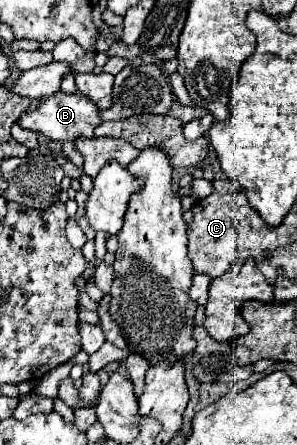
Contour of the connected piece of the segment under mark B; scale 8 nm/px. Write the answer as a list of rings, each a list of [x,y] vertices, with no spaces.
[[[57,92],[53,96],[43,98],[43,102],[39,104],[39,108],[35,112],[25,112],[19,118],[19,126],[39,132],[51,140],[75,140],[75,138],[91,138],[93,130],[103,122],[99,116],[99,106],[95,106],[95,102],[91,102],[89,98],[85,98],[83,94],[63,94]]]

